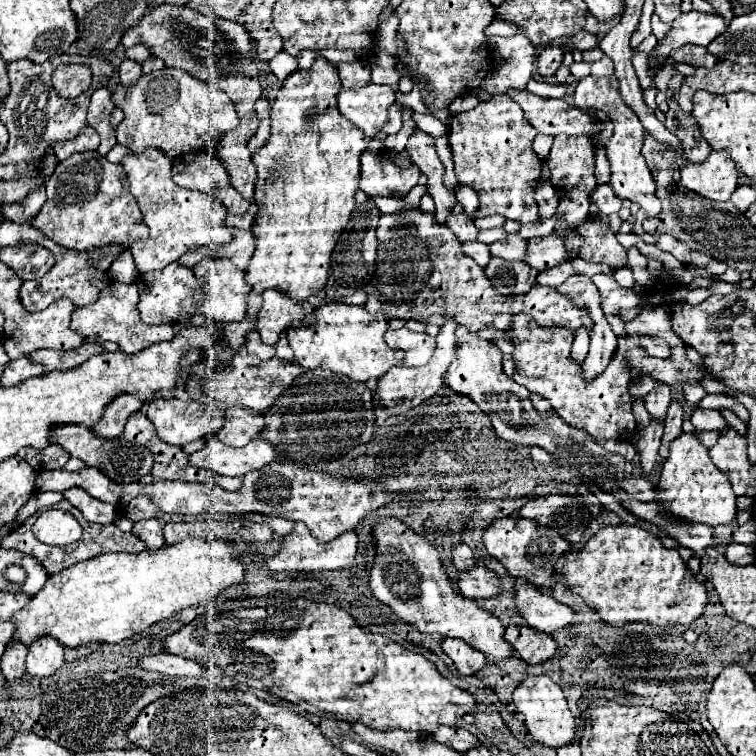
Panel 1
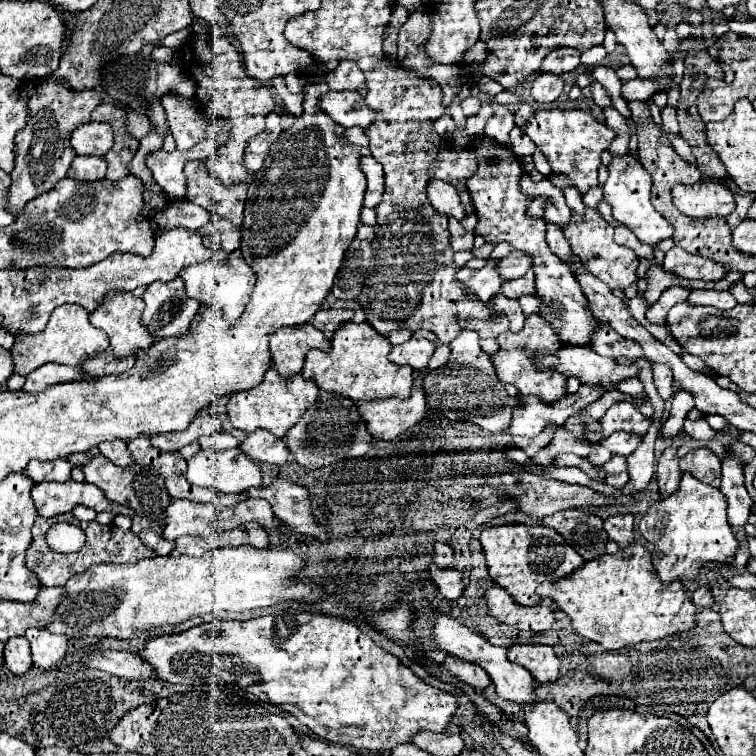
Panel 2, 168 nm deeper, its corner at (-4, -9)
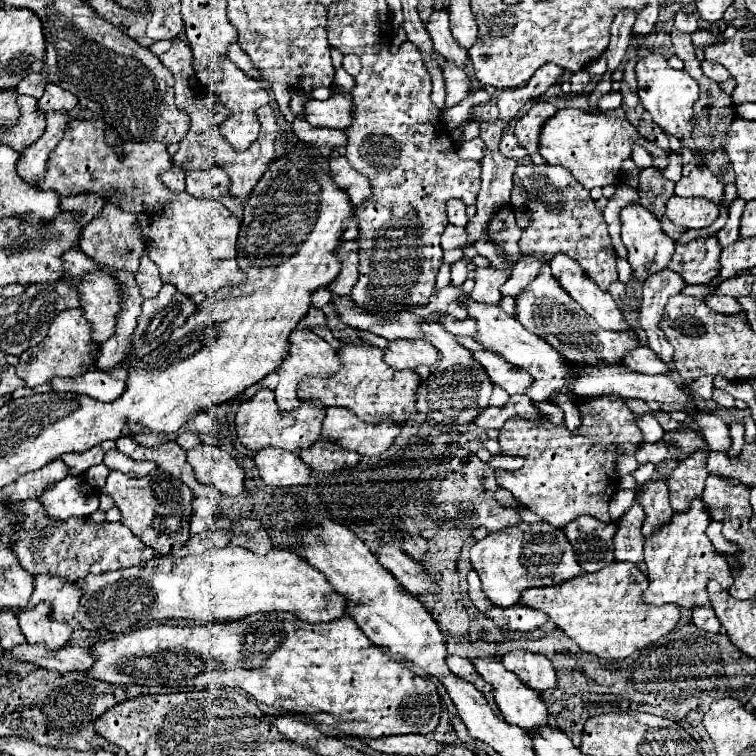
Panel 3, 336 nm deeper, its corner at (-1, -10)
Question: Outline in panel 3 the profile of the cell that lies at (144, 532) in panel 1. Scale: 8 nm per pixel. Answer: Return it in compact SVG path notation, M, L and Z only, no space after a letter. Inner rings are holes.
M112 471L106 479L106 485L102 491L110 493L114 503L118 505L122 513L122 523L148 547L152 547L156 553L172 553L172 549L182 547L188 541L188 529L190 519L194 515L192 501L194 495L188 489L188 485L180 483L180 479L174 479L166 471L154 471L152 475L146 475L142 479L132 479L120 471Z

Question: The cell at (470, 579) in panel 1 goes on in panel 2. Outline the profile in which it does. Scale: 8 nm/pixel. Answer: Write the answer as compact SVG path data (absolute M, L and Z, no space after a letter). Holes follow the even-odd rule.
M429 566L429 572L431 572L431 580L437 584L439 592L449 598L451 602L459 600L465 592L465 586L463 586L463 576L459 570L453 570L453 568L439 568L439 566Z

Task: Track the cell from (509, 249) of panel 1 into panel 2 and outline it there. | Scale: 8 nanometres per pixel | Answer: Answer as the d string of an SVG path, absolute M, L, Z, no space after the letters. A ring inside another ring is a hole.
M487 258L487 264L481 270L463 268L455 274L457 280L461 280L467 288L471 288L479 300L487 302L495 294L499 294L501 288L501 276L499 276L499 258Z

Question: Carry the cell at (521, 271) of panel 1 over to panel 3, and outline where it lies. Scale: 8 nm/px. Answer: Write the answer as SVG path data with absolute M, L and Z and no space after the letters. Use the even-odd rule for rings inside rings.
M518 163L514 171L514 187L520 187L528 195L532 195L532 199L526 205L532 217L530 225L522 231L520 237L520 251L524 251L524 259L518 259L510 279L500 287L500 293L516 297L532 279L536 279L540 263L550 263L552 257L558 253L564 253L570 259L574 259L582 267L582 271L602 291L606 291L608 285L618 279L616 251L610 243L608 225L602 217L602 211L596 207L594 199L590 197L590 191L580 187L580 183L572 179L572 173L568 169L552 167L548 163Z

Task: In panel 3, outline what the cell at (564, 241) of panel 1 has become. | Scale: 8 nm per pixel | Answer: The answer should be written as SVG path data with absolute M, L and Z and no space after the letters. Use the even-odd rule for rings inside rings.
M486 267L486 269L476 269L474 271L474 289L472 289L472 299L486 303L486 305L498 305L502 295L500 293L500 285L504 285L508 279L506 271L494 269L494 267Z

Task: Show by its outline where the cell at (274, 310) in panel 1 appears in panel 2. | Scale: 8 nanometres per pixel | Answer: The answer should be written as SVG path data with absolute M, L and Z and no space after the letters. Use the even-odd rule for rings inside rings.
M311 324L303 326L285 326L283 330L275 330L269 338L273 366L281 376L293 376L301 372L303 358L311 348L329 348L329 340L321 330Z

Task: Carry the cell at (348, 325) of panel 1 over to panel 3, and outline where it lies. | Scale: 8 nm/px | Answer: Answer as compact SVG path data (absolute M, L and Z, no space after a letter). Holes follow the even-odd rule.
M358 343L344 345L338 351L342 359L342 369L332 377L310 377L298 387L298 397L308 399L322 407L344 407L352 411L366 423L380 423L382 419L392 419L396 425L404 425L412 413L416 413L416 389L420 387L420 377L414 371L396 371L382 361L382 349Z

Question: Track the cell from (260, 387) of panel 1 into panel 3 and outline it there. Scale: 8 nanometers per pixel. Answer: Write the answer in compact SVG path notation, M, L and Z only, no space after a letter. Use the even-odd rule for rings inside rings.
M260 389L250 401L240 403L236 415L236 431L240 443L252 451L260 451L264 447L280 447L290 453L298 453L300 449L312 447L320 439L322 419L324 419L324 407L312 405L310 401L302 401L296 411L282 413L276 407L274 393L270 389Z

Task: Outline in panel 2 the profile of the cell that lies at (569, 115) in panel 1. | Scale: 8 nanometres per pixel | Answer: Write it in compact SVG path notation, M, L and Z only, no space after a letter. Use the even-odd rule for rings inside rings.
M521 104L521 108L515 112L515 124L539 146L539 150L549 158L551 170L553 172L563 172L567 174L573 182L575 188L585 194L589 188L595 188L599 184L597 170L601 166L601 152L609 148L611 140L615 138L615 132L609 130L603 122L597 122L597 118L591 112L583 110L561 110L561 108L539 108L533 104Z

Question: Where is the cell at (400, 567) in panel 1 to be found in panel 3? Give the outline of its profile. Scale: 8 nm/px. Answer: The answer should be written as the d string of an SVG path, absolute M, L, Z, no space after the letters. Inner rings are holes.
M474 659L474 665L476 665L476 671L484 677L484 681L488 681L494 687L492 695L494 695L494 701L496 701L500 713L504 715L506 723L518 725L528 733L536 733L540 727L548 725L548 711L546 711L546 705L542 703L538 691L532 691L530 687L524 687L524 683L514 673L508 673L506 667L500 661Z

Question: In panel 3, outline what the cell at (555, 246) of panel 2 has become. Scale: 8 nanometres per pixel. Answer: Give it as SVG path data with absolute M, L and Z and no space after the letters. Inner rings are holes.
M562 253L556 255L556 259L552 259L550 263L550 269L560 287L604 329L612 331L630 329L628 321L624 319L624 313L620 311L612 295L600 291L596 283L592 283L592 279L588 279L588 275L584 275L584 271L576 267L576 263L572 263L568 255Z

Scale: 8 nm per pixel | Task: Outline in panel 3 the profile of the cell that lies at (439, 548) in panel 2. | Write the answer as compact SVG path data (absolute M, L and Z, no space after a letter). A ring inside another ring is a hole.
M406 535L402 539L402 551L408 553L412 559L424 559L426 555L426 539L420 535Z

